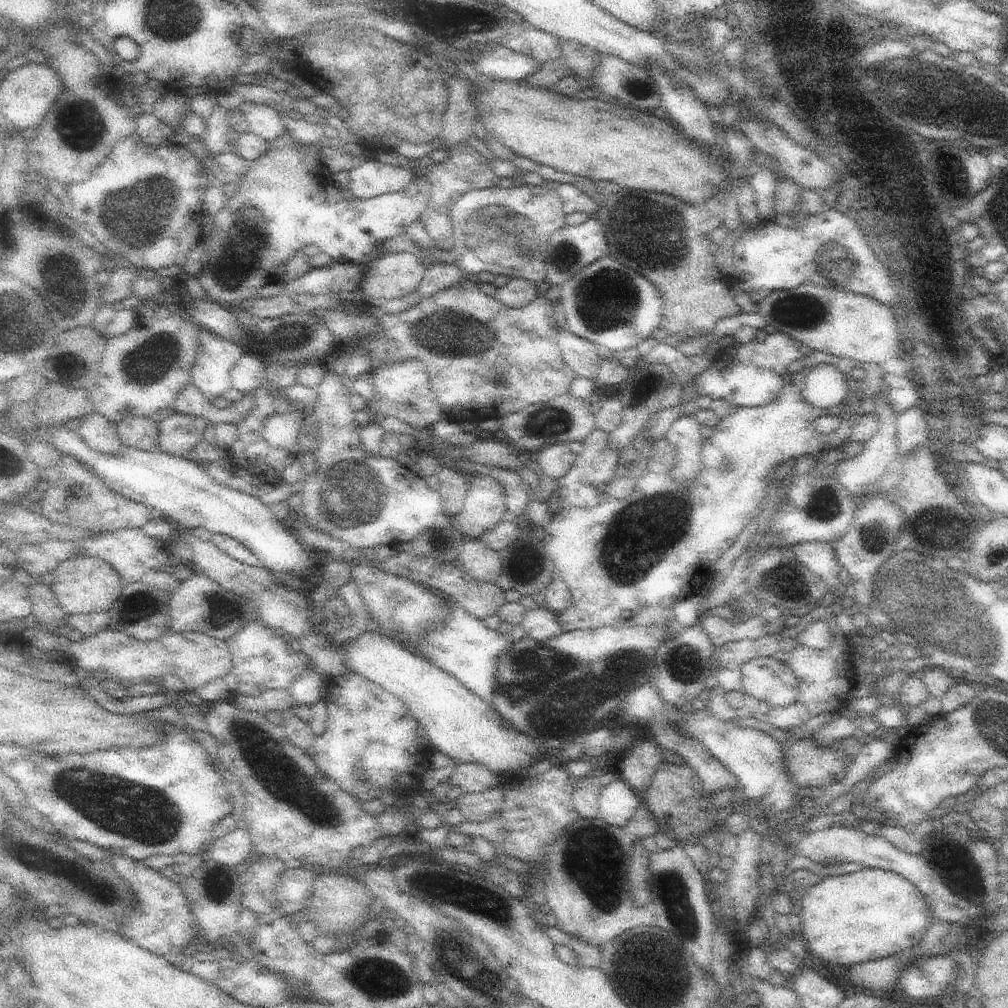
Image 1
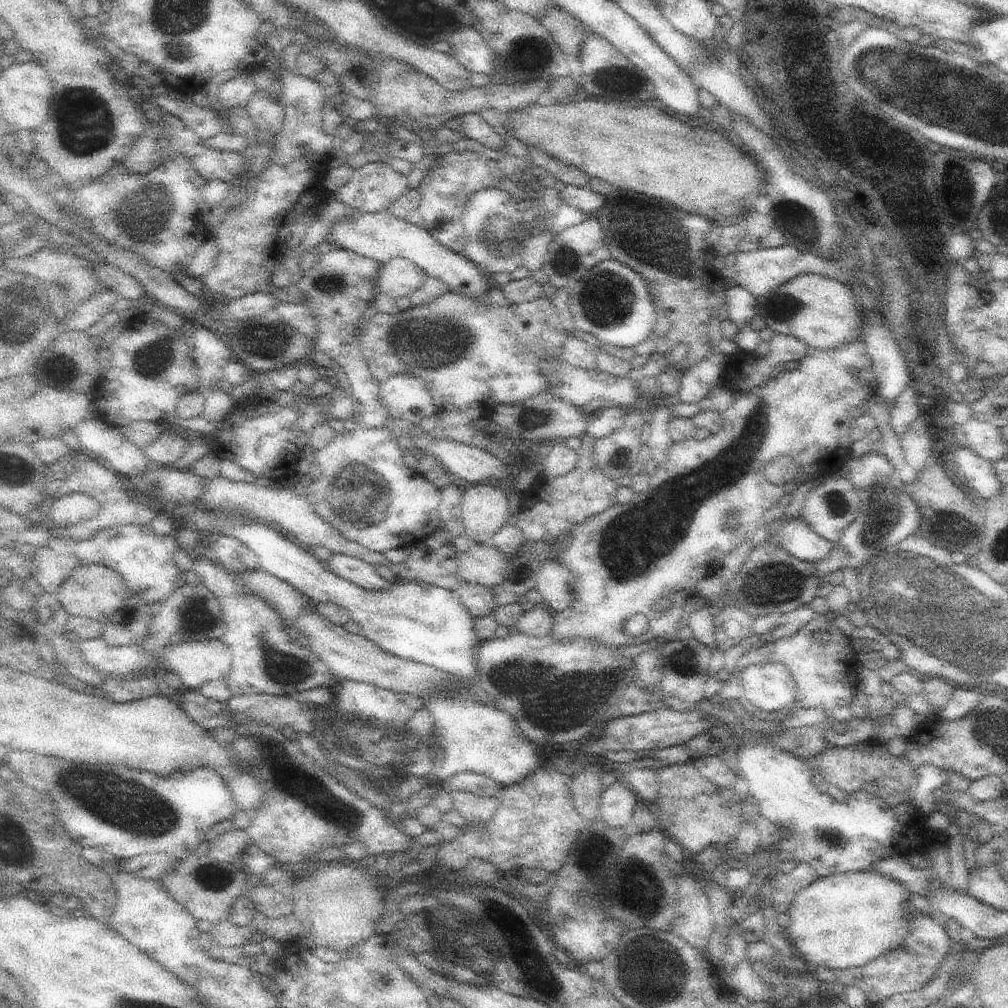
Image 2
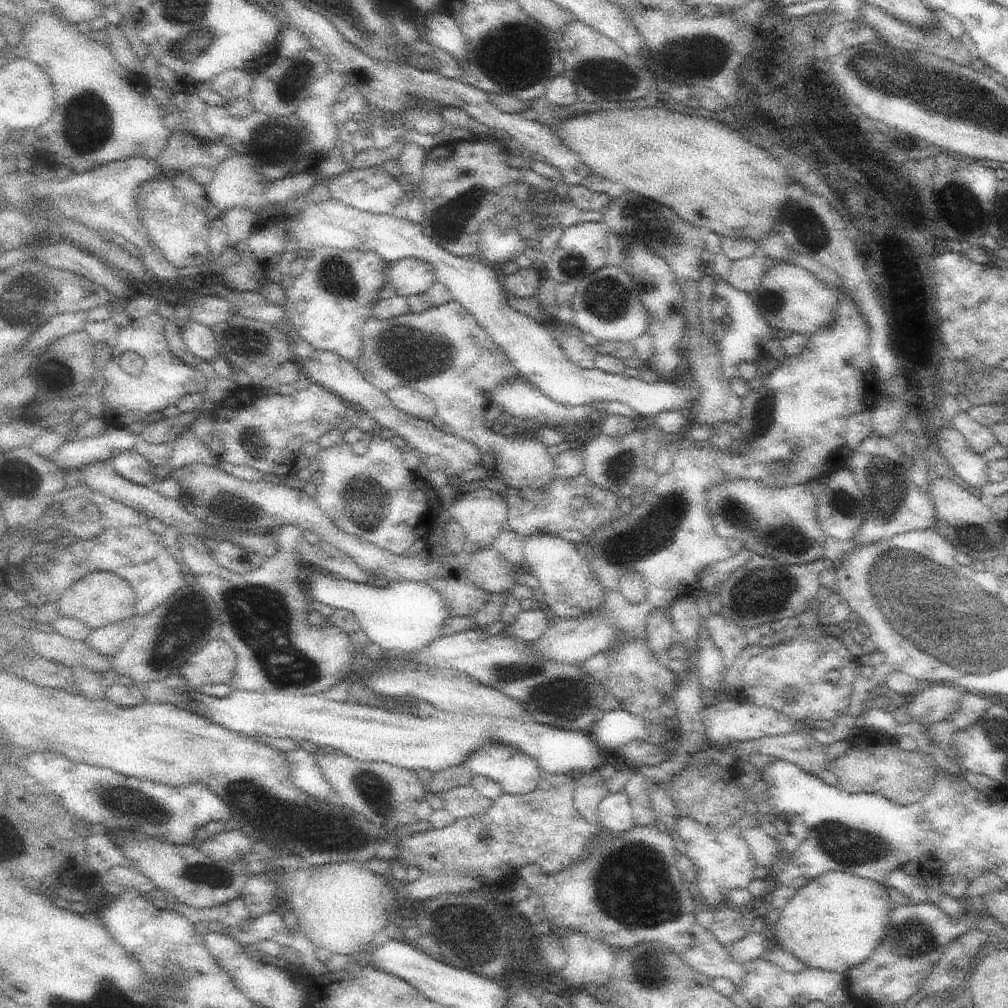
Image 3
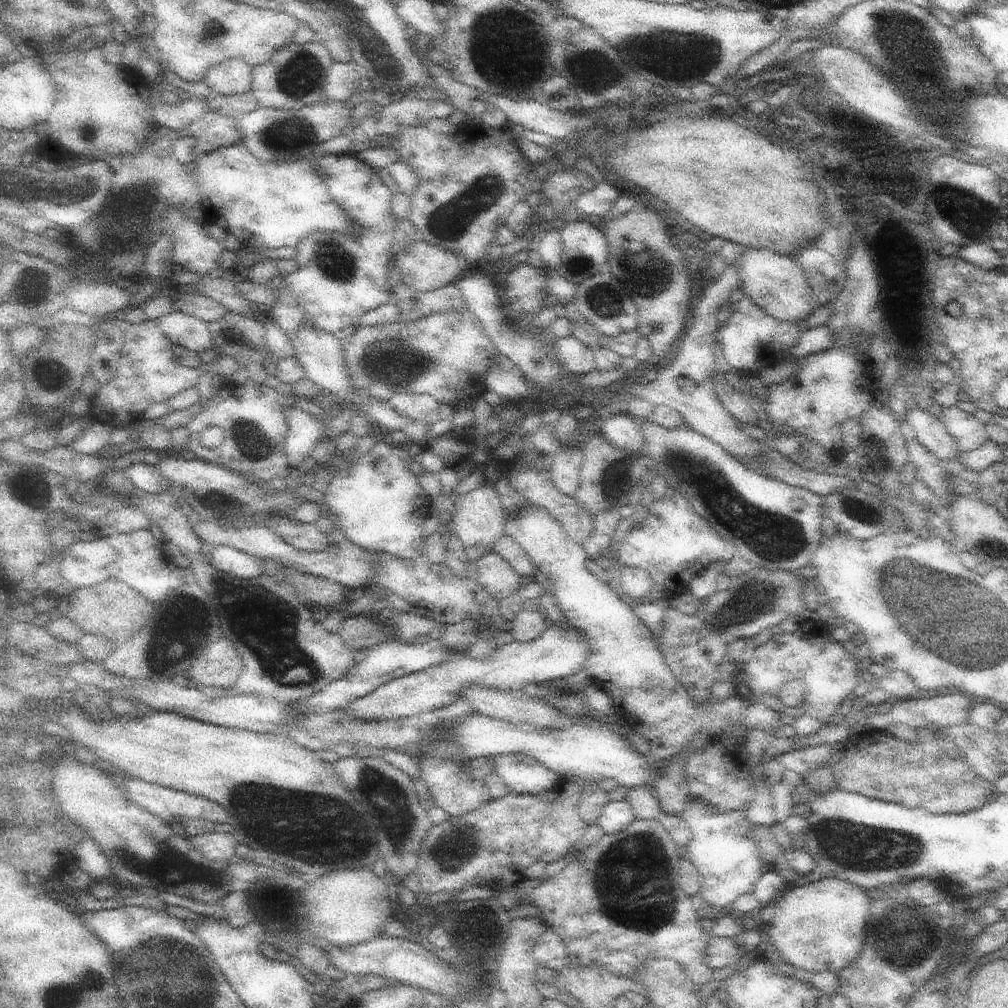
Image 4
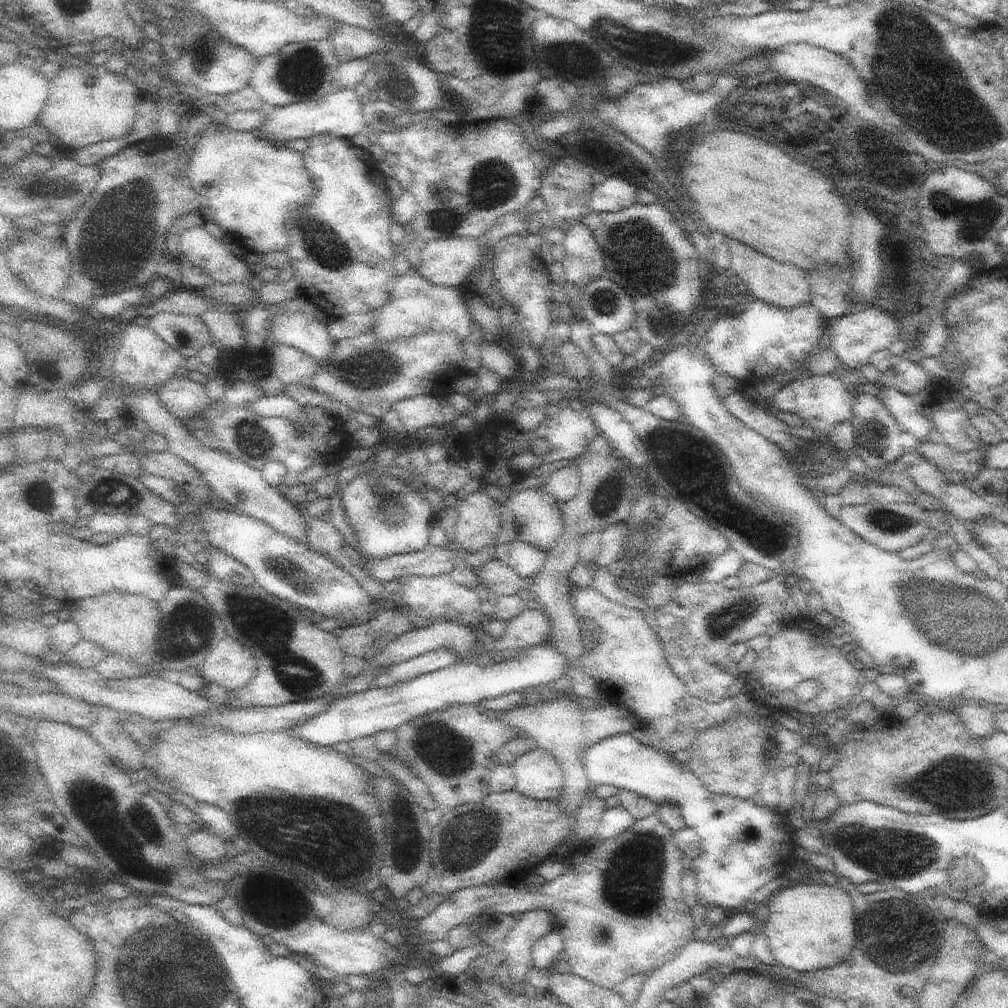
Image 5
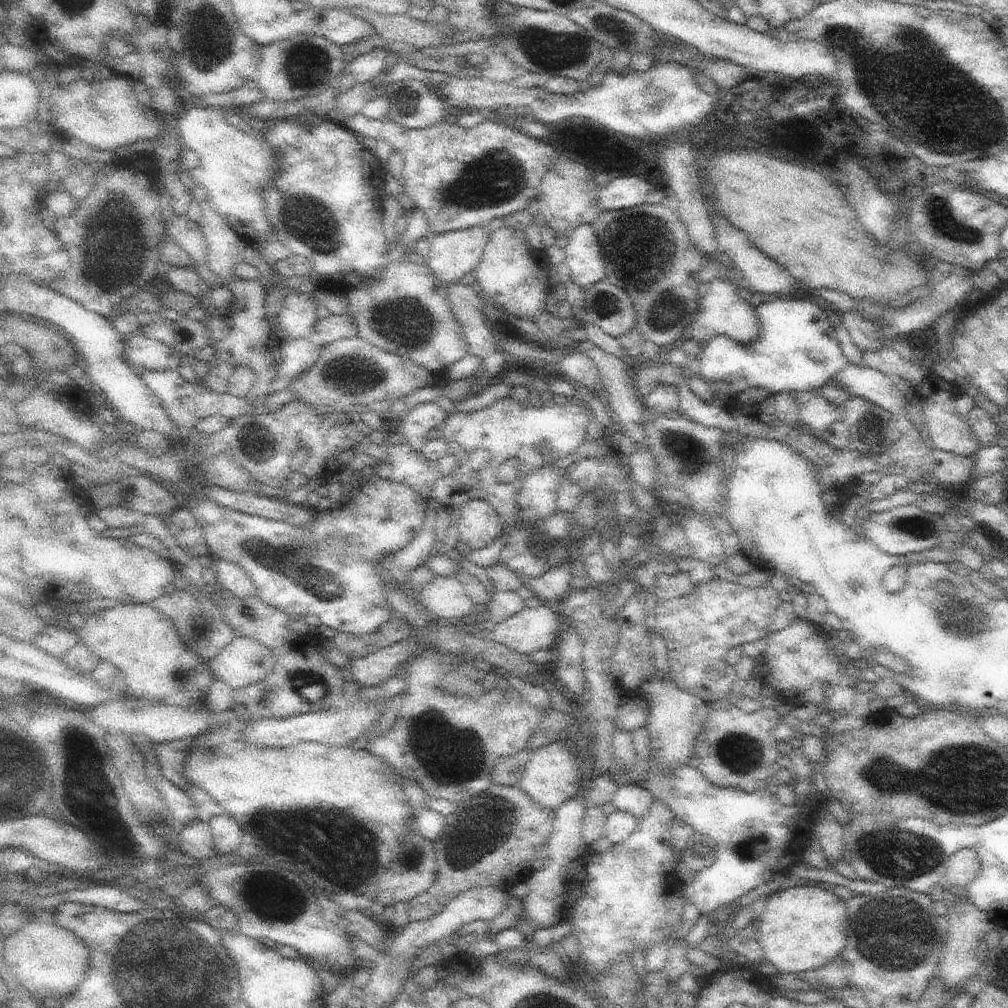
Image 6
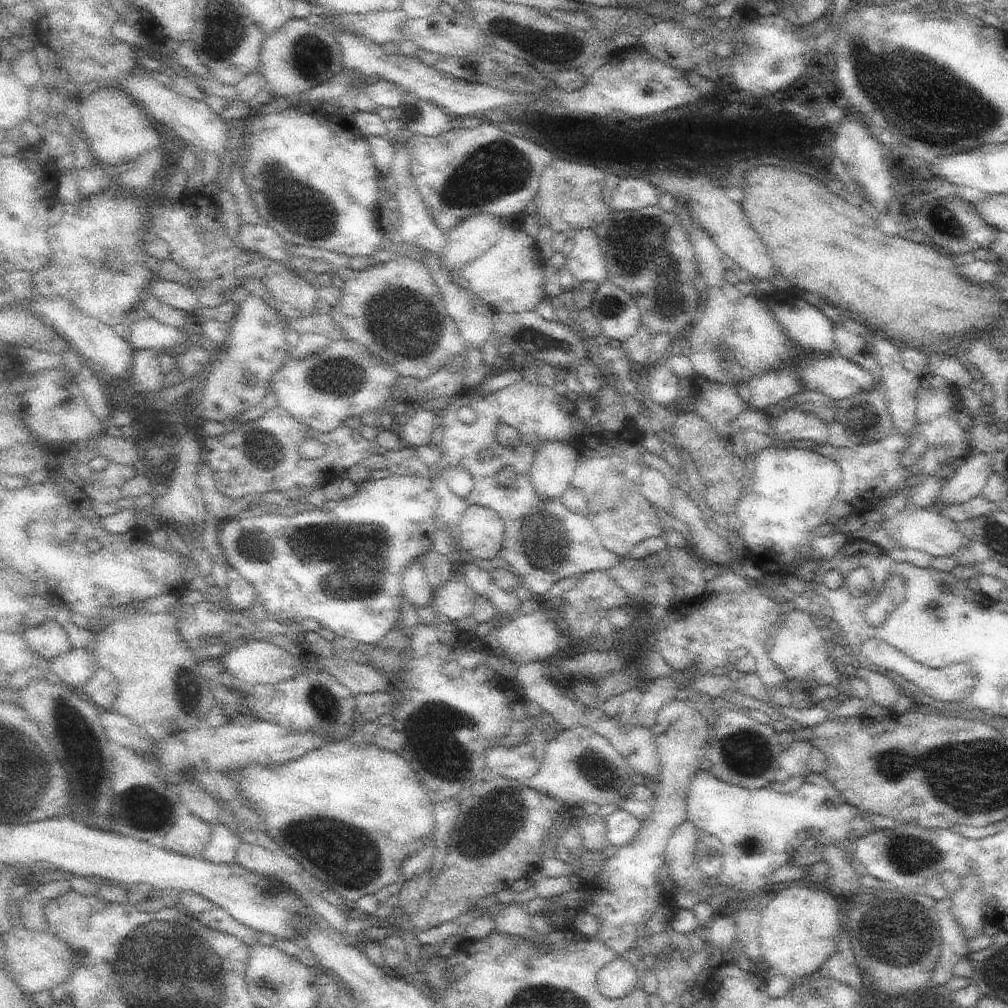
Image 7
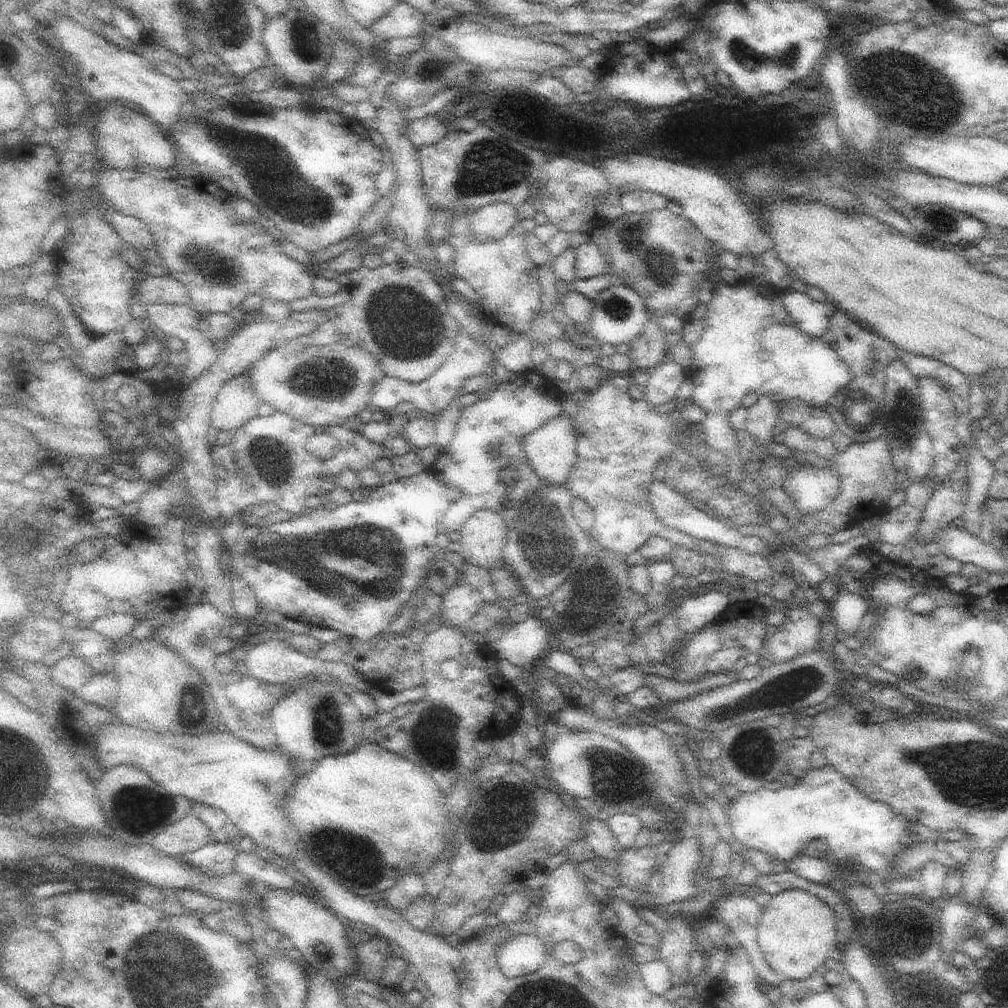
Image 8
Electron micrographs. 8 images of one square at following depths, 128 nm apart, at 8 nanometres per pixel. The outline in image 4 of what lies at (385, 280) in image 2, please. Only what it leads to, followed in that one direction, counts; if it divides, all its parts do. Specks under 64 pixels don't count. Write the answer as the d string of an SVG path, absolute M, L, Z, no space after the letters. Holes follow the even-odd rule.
M419 238L416 239L415 245L409 251L394 256L393 265L400 270L400 280L420 292L427 292L453 284L464 276L464 272L473 268L473 264L468 262L464 256L460 256L456 252L450 252L450 250L444 250L440 246L426 243Z

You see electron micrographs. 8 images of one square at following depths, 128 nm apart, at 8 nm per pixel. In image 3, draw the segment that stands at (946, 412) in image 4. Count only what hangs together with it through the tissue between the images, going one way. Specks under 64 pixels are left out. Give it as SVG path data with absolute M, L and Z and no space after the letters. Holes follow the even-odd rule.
M961 411L958 416L950 420L949 425L955 430L959 430L970 448L980 456L983 456L997 442L994 433L988 427L970 418L966 411Z

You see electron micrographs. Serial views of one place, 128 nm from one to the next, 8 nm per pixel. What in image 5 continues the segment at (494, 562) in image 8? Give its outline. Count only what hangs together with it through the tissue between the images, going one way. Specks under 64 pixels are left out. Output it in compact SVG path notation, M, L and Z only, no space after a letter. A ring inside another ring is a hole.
M476 491L457 505L455 546L464 550L482 550L497 543L501 531L503 507L483 492Z

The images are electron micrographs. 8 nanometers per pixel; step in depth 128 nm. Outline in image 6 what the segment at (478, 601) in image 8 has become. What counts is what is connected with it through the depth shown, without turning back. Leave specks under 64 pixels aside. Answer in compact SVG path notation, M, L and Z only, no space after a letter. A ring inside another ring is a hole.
M438 575L412 598L420 600L440 622L467 621L475 612L475 602L456 575Z

